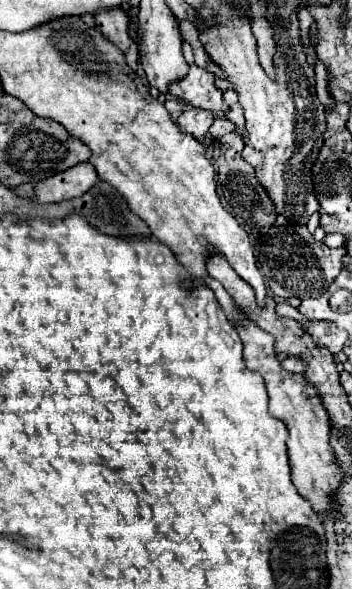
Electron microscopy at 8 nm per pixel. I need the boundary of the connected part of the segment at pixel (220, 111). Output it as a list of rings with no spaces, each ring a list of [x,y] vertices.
[[[191,65],[191,71],[183,81],[169,87],[169,95],[185,105],[211,111],[215,117],[223,117],[229,111],[229,105],[223,101],[223,93],[215,87],[215,77],[197,65]]]

